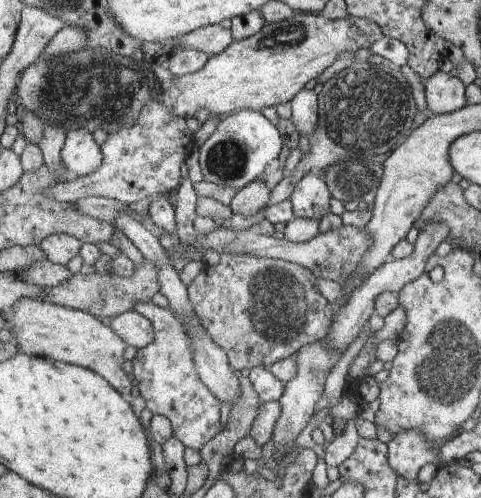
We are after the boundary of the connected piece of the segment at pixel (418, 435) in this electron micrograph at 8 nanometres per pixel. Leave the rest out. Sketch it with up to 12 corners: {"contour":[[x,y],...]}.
{"contour":[[418,428],[389,442],[389,461],[398,476],[419,480],[427,464],[441,464]]}

